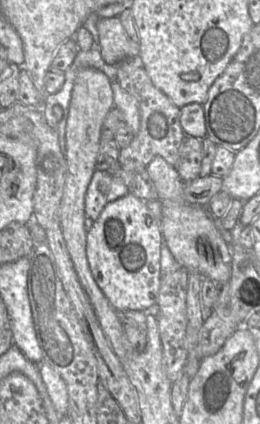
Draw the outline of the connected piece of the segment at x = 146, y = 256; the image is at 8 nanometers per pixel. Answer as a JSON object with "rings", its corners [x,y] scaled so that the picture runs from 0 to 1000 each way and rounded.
{"rings":[[[504,455],[408,481],[381,512],[350,524],[331,573],[338,623],[373,672],[450,736],[465,738],[481,731],[558,733],[604,715],[619,672],[619,575],[623,552],[612,519],[554,472]]]}

